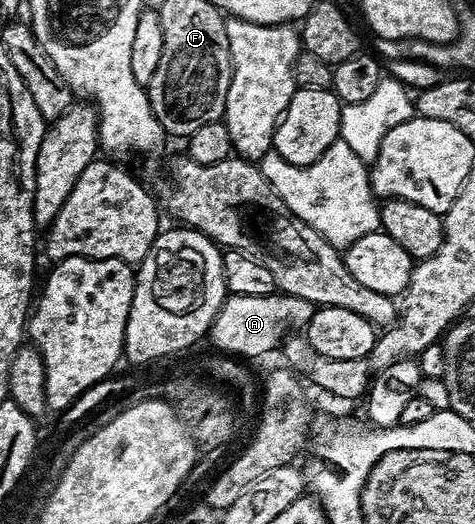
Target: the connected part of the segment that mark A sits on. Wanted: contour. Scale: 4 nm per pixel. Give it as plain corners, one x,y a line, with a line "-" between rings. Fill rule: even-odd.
229,294
221,303
221,309
214,318
213,325
209,327
207,340
218,348
218,353
230,358
265,356
273,347
274,351
284,341
290,330
304,329
314,311
315,306
311,302
294,296
274,294
263,298
251,298

